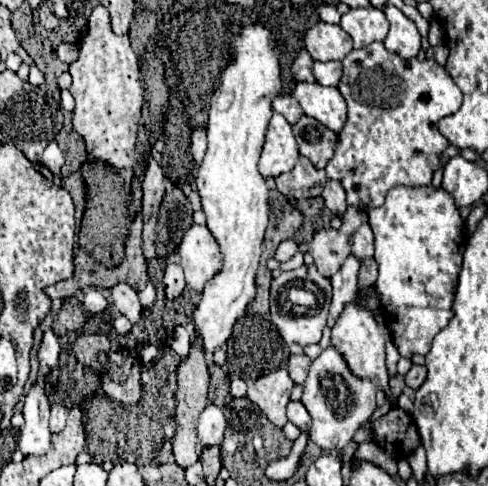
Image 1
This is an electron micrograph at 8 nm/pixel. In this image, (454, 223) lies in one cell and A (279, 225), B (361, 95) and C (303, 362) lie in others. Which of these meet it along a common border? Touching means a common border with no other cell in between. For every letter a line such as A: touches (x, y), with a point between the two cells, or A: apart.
A: apart
B: touches (394, 187)
C: apart

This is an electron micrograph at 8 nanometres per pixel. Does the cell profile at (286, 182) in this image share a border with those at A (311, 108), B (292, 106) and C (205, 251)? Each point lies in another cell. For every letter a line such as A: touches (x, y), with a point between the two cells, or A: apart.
A: apart
B: apart
C: apart

